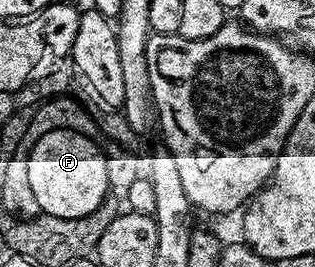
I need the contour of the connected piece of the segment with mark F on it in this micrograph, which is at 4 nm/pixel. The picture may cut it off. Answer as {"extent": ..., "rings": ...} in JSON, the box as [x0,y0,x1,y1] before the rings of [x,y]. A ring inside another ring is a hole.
{"extent":[28,132,111,219],"rings":[[[52,132],[44,134],[35,144],[28,158],[29,183],[41,211],[60,219],[80,219],[101,206],[107,192],[111,191],[110,168],[93,139],[76,132]]]}

